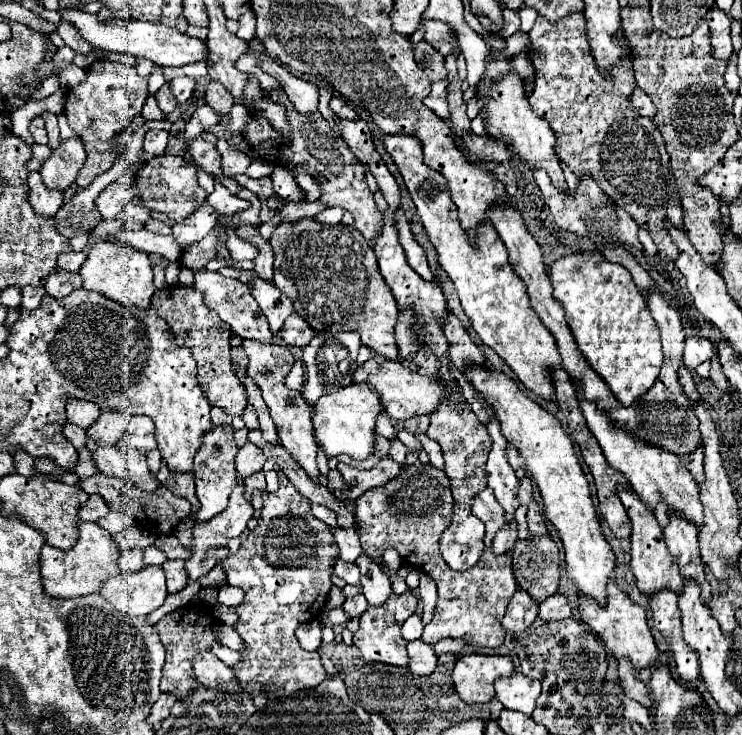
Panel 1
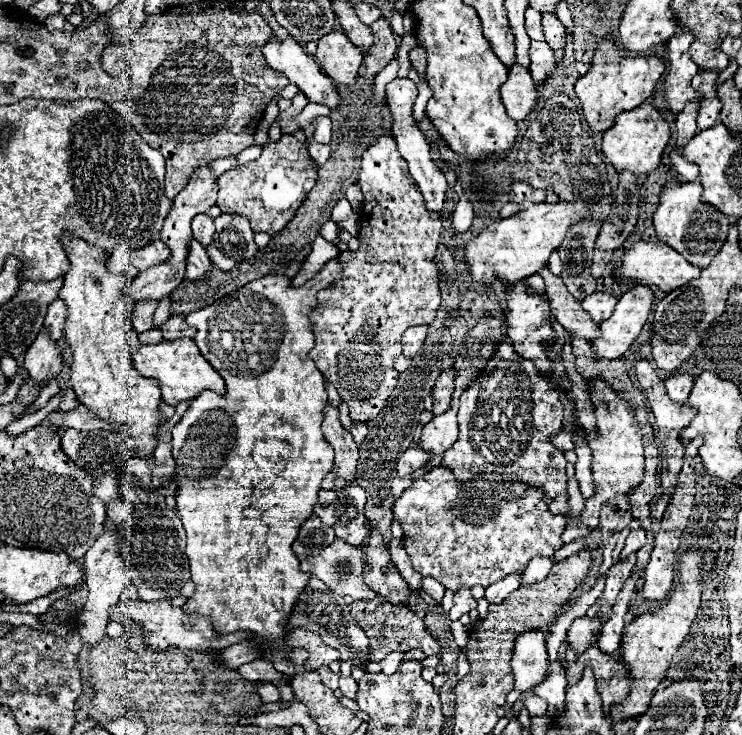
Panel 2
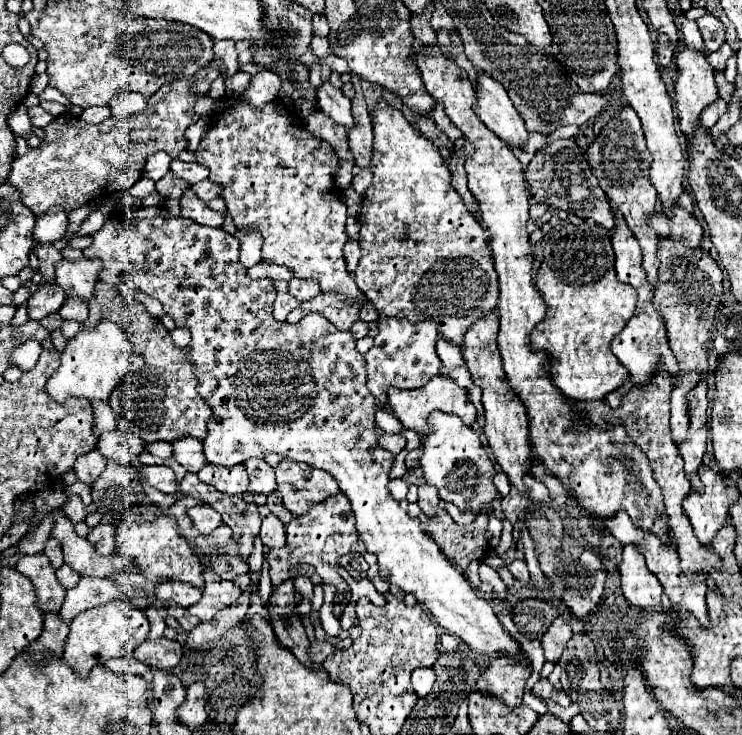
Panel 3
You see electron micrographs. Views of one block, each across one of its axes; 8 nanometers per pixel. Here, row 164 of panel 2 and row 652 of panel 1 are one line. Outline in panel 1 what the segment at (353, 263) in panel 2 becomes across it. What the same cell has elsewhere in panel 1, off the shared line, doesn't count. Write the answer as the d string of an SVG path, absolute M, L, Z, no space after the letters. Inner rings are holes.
M408 590L404 594L392 594L382 606L370 606L362 618L360 618L360 630L354 634L354 644L362 652L366 662L384 662L392 666L408 666L408 654L406 654L406 640L402 638L402 624L416 614L418 596L414 590Z

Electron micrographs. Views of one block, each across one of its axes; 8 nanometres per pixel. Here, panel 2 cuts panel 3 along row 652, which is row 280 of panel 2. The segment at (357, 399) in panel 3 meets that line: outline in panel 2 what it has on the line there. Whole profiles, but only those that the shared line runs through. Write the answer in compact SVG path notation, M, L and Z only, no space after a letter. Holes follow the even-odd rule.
M540 202L528 210L518 212L516 216L492 222L466 246L466 260L470 264L470 274L478 282L494 282L496 278L508 284L528 278L548 264L548 258L554 250L560 248L568 228L576 222L588 220L590 210L582 202L564 202L556 204Z

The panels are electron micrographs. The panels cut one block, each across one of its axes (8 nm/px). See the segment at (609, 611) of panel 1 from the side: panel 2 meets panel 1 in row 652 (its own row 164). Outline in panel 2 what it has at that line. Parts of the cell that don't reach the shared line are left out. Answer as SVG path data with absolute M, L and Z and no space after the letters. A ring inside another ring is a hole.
M644 102L644 104L636 106L634 110L622 112L616 118L614 126L604 132L602 152L618 172L630 170L636 176L650 174L654 168L658 168L662 152L664 152L670 136L672 136L672 132L670 132L670 124L666 122L666 118L658 112L658 108L654 104Z

